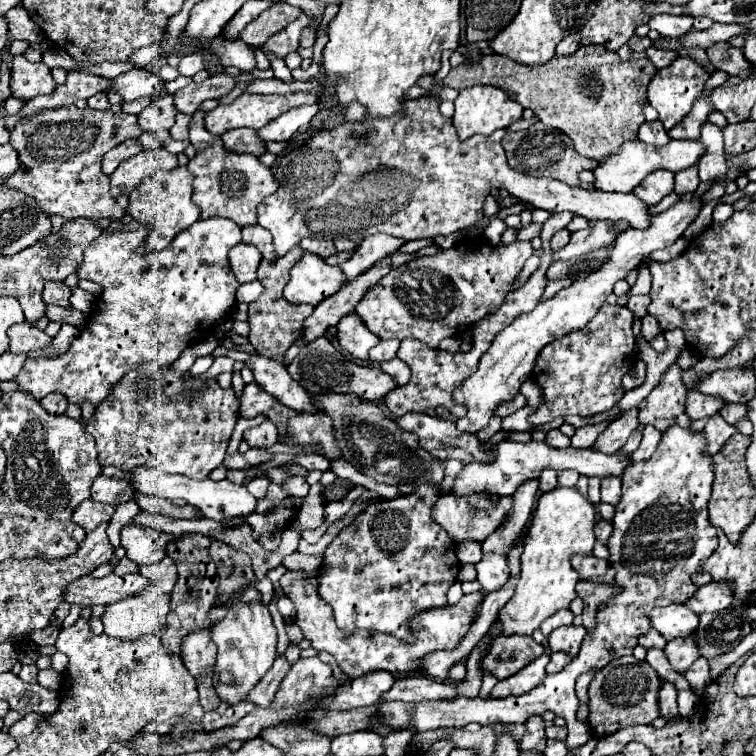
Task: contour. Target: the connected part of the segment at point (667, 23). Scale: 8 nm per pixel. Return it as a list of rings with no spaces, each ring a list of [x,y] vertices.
[[[657,14],[649,20],[649,28],[657,30],[661,36],[667,38],[679,38],[687,34],[693,26],[691,16],[671,16],[671,14]]]

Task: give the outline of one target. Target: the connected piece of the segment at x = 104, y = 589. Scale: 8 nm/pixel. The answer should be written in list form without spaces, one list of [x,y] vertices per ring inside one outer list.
[[[109,574],[105,578],[81,576],[63,588],[63,602],[67,604],[81,604],[81,606],[97,606],[97,604],[111,604],[127,596],[139,594],[149,580],[143,574]]]

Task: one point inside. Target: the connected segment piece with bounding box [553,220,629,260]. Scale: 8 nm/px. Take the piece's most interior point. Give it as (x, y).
(600, 234)

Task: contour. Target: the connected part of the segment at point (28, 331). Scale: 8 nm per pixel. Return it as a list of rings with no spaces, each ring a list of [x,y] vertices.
[[[25,322],[11,326],[7,334],[9,334],[9,352],[13,354],[21,354],[21,352],[27,354],[33,350],[41,350],[51,342],[51,338],[45,332]]]

